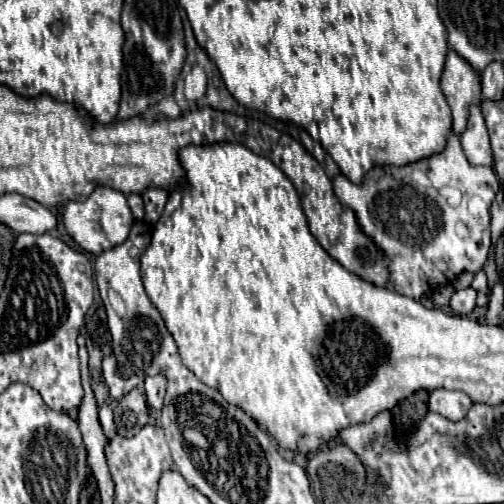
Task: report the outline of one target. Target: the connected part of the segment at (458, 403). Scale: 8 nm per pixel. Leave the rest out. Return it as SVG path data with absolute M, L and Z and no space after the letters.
M439 388L429 394L429 410L437 412L453 422L465 418L471 406L473 406L473 400L461 390Z

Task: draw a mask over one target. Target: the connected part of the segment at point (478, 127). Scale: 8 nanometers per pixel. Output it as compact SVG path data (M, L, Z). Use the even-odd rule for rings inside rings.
M477 104L471 106L469 110L469 122L467 122L467 130L461 134L461 146L471 164L491 166L493 152L489 144L489 132L487 132L481 108Z

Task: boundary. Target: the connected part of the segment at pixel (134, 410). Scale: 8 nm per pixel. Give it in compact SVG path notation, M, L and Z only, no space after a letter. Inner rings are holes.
M135 388L121 398L115 406L115 426L117 432L125 438L135 436L149 422L149 408L145 394Z

